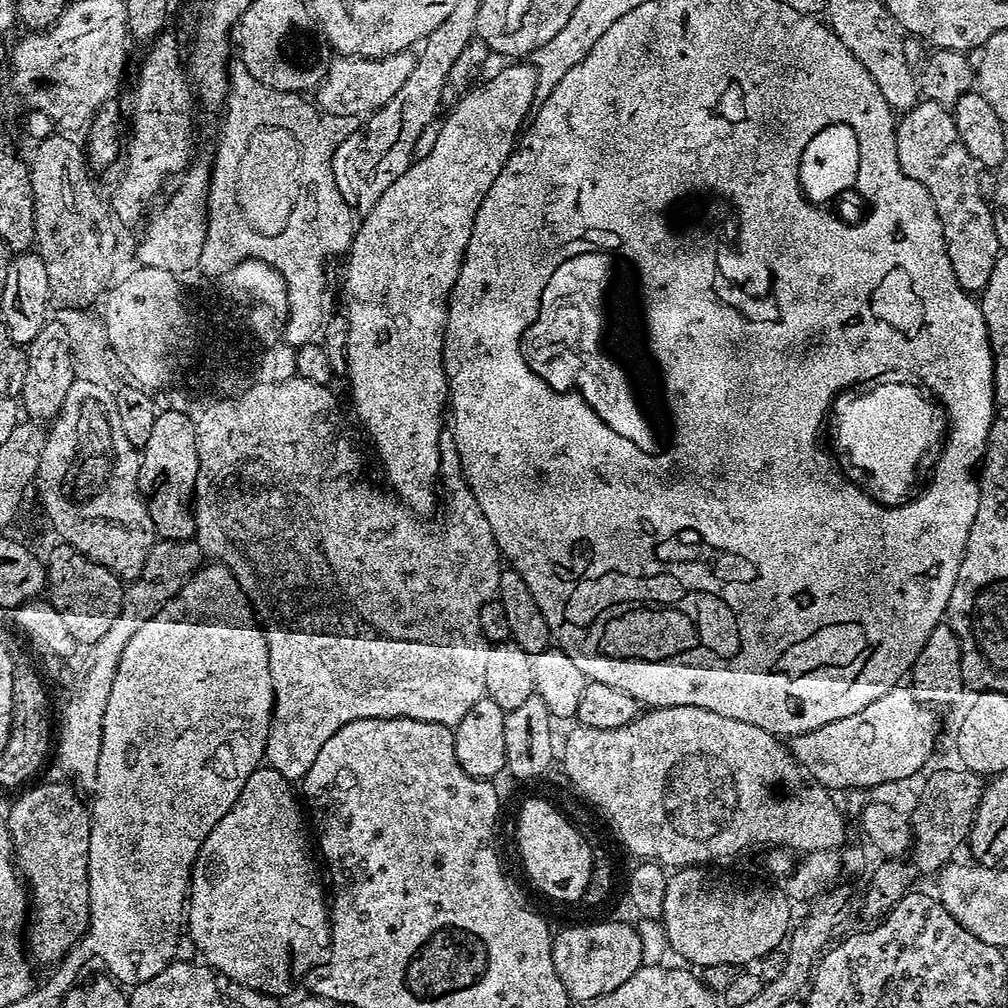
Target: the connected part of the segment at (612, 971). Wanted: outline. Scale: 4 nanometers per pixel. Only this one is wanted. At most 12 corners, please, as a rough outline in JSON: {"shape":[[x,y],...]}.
{"shape":[[635,923],[576,924],[552,937],[573,1001],[618,990],[642,966]]}

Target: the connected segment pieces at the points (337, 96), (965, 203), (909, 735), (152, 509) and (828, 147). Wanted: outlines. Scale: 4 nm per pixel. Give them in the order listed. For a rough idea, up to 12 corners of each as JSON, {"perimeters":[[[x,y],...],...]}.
{"perimeters":[[[417,53],[337,55],[314,97],[332,118],[378,112]],[[951,111],[897,119],[900,169],[934,202],[954,278],[983,292],[1002,253]],[[911,687],[791,737],[829,790],[925,771],[940,720]],[[179,407],[157,411],[140,494],[165,540],[195,537],[198,449]],[[828,120],[796,156],[796,192],[844,228],[876,200],[860,188],[864,152],[848,120]]]}

